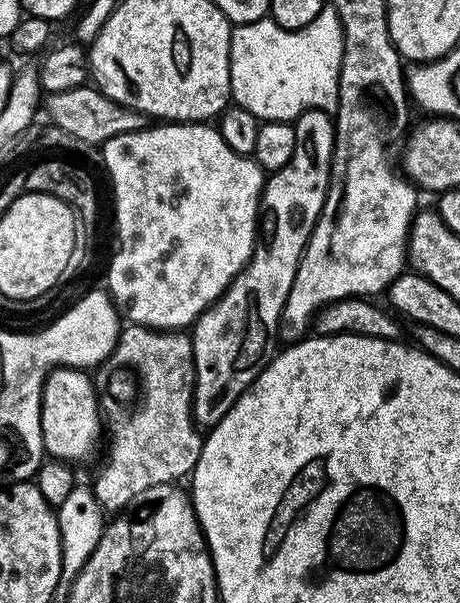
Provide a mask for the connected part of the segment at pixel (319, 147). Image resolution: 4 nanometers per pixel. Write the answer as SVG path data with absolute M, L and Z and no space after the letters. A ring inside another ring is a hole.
M304 110L294 125L294 156L290 156L290 164L267 175L264 191L260 193L258 241L252 258L224 290L224 295L202 311L190 330L196 365L192 419L200 428L216 426L272 361L286 296L290 296L300 257L326 200L336 139L333 115L326 110Z

